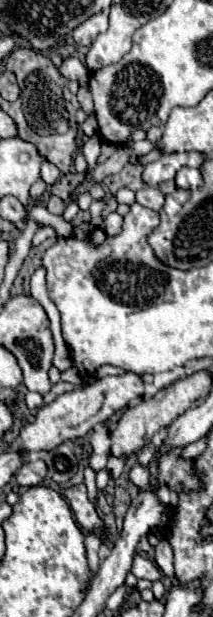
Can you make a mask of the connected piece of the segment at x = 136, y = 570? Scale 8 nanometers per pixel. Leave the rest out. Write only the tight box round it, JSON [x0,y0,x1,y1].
[131,555,161,581]

